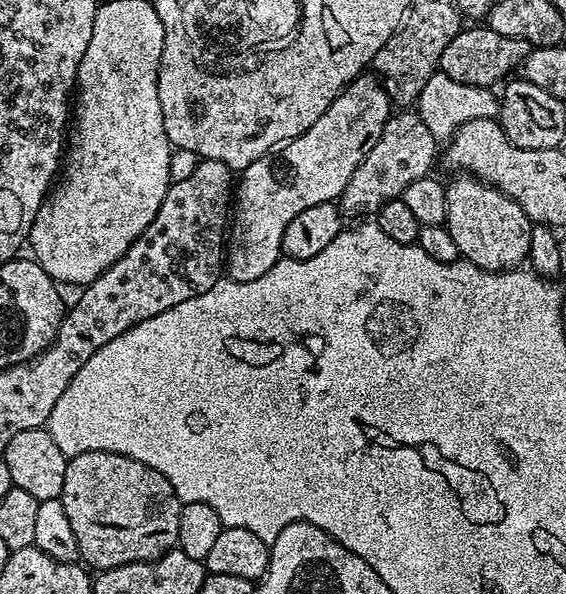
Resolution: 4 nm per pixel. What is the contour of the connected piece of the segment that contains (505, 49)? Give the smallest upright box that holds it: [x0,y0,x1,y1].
[438,26,532,89]

